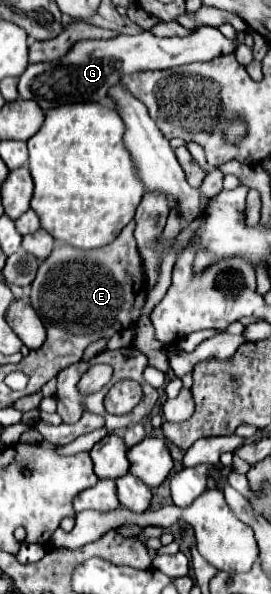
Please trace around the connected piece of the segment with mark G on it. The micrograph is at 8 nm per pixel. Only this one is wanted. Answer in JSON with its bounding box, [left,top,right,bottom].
[19,27,233,111]

